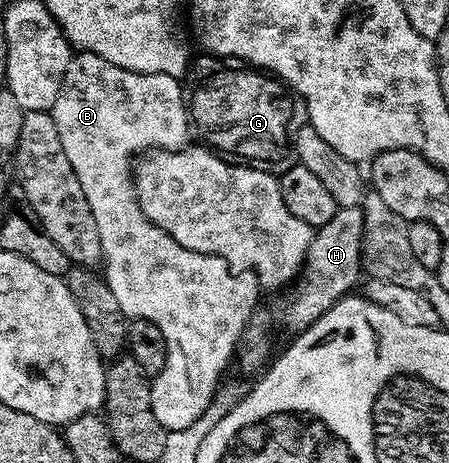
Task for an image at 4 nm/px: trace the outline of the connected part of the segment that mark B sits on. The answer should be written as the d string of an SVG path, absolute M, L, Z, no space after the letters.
M79 52L72 55L59 87L57 102L49 110L53 122L57 122L57 138L61 138L61 146L65 150L65 158L69 158L69 166L73 166L73 170L77 174L77 182L81 182L81 190L85 190L85 202L89 202L89 206L93 210L93 218L97 222L97 234L101 238L101 250L103 251L101 272L107 281L109 290L113 290L113 294L117 297L117 302L125 315L129 318L139 317L152 320L153 323L160 327L162 334L165 336L165 342L167 343L165 366L158 376L151 380L151 397L153 398L153 415L157 417L157 422L161 422L161 426L166 428L168 432L185 430L185 426L193 426L193 422L197 422L197 418L201 418L201 414L205 414L205 410L211 404L211 399L213 399L221 387L219 379L222 378L223 371L227 368L227 363L230 360L232 363L233 357L237 352L239 339L242 338L245 326L251 320L251 313L256 311L258 304L255 303L258 302L259 295L261 295L259 279L253 273L246 270L235 271L231 265L226 264L226 262L216 256L197 254L193 250L185 250L185 246L181 246L181 242L169 238L169 234L165 234L165 230L161 230L152 220L145 218L138 200L135 199L133 172L129 164L127 168L127 159L130 158L131 152L135 152L134 154L146 154L152 150L174 150L184 147L188 143L189 104L185 99L184 85L182 88L179 83L180 81L173 76L125 70L121 66L117 66L113 62L109 62L92 52Z

